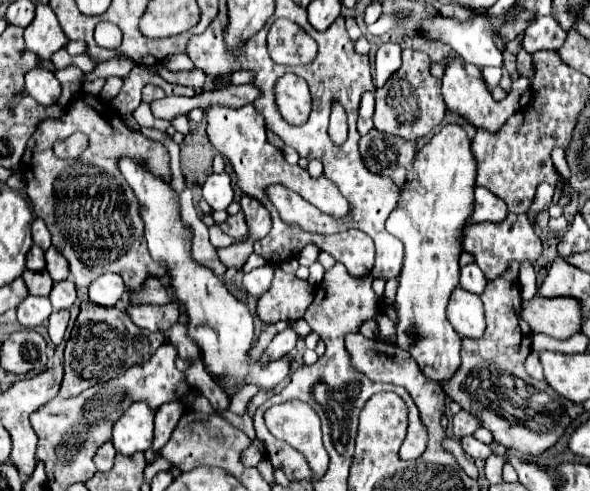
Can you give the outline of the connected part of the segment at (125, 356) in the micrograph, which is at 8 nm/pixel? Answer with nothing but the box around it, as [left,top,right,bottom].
[60,303,164,397]

